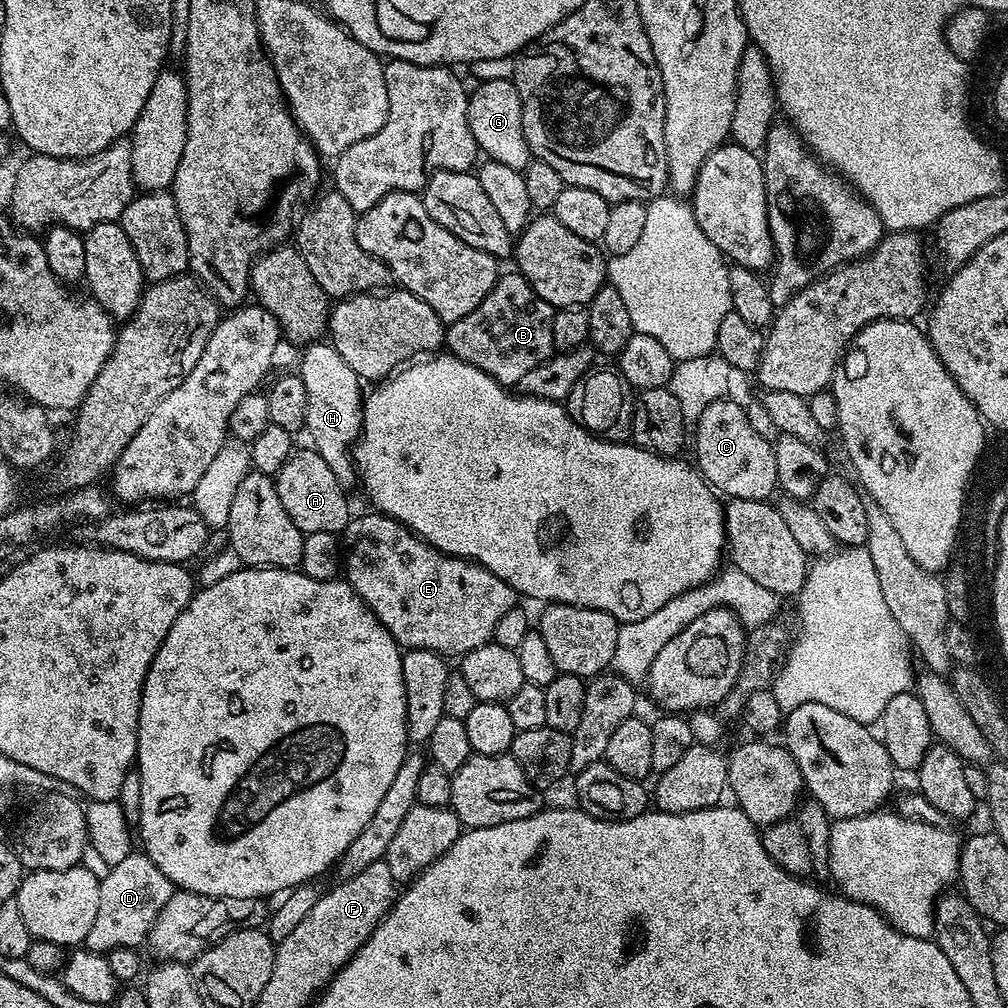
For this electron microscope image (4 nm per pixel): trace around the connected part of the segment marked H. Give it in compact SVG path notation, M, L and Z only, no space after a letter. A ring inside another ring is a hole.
M313 342L303 349L300 356L300 368L298 375L302 382L306 382L306 422L304 428L310 439L311 447L315 448L318 454L334 470L334 478L345 486L357 483L358 473L354 467L354 445L360 439L360 427L364 424L364 396L360 387L362 381L358 374L347 362L342 362L338 350L330 342Z

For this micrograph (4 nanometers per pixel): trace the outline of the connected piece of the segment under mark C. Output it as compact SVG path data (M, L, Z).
M731 398L710 402L710 406L706 406L702 414L696 417L694 427L696 427L695 467L721 497L734 500L768 500L771 492L777 491L773 441L762 438L762 434L754 431L754 426L750 426L748 410L743 403L740 405Z

